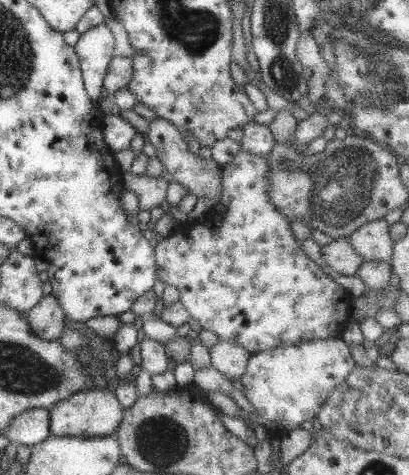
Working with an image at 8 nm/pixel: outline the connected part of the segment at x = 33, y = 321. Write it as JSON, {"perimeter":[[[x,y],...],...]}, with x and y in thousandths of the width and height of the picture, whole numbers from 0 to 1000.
{"perimeter":[[[108,621],[59,659],[81,703],[100,716],[137,716],[159,686],[159,663],[127,621]]]}

